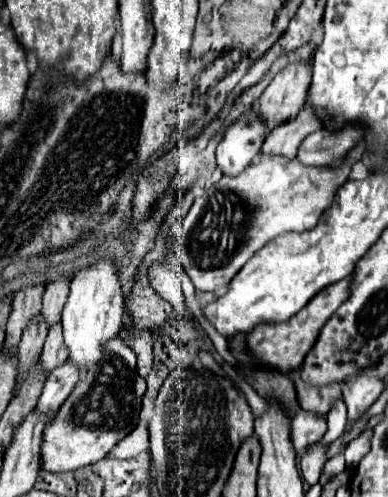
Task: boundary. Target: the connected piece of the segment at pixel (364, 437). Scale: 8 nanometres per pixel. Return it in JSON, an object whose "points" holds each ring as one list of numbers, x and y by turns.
{"points":[[368,428,366,432,362,432,356,440,352,440,346,446,346,466,354,468,360,464,360,460,370,452,370,440,372,440,372,428]]}

